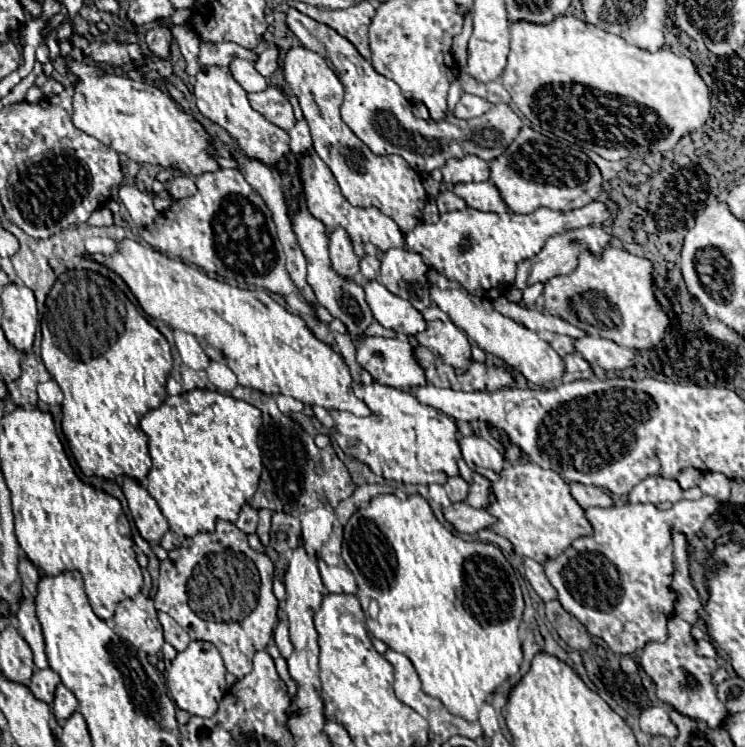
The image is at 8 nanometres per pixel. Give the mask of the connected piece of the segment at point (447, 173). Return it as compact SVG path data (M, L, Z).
M465 156L463 160L449 160L443 168L443 182L459 184L459 182L483 182L489 180L489 162L479 156Z

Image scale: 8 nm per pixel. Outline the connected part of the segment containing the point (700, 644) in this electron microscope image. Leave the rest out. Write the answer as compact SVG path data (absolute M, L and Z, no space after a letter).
M701 639L696 642L696 652L700 656L708 658L715 658L717 656L716 647L707 639Z

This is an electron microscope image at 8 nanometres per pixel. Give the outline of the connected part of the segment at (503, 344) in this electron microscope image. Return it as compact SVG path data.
M431 270L429 280L433 284L431 286L431 300L443 312L449 314L451 322L457 328L461 328L473 342L477 342L477 346L481 350L501 358L507 366L521 372L527 378L527 382L531 382L535 386L547 386L549 382L557 380L565 374L565 364L563 364L561 356L551 348L549 342L541 340L537 336L537 332L503 316L501 312L497 312L491 306L489 300L479 300L477 296L463 292L463 288L459 288L459 284L451 284L451 280L443 280L443 276L439 276L439 272L435 272L435 270Z

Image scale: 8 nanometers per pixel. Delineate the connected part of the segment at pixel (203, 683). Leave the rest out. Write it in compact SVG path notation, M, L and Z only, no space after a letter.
M193 640L183 652L177 652L177 658L171 662L171 668L167 670L167 688L181 710L207 718L215 714L219 700L229 688L225 682L225 672L227 670L217 646L211 642Z

